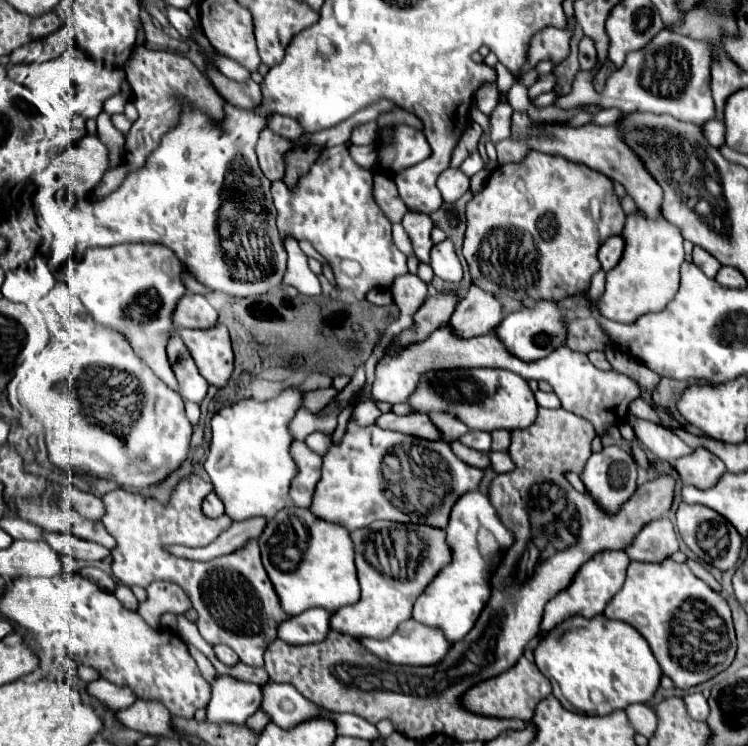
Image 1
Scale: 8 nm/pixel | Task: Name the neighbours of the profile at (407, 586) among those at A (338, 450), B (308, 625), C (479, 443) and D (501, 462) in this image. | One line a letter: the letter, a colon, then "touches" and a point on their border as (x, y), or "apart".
A: touches (398, 522)
B: touches (330, 620)
C: apart
D: apart

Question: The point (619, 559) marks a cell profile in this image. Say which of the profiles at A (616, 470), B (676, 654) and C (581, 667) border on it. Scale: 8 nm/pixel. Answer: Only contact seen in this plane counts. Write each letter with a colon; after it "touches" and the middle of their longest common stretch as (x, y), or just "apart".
A: apart
B: touches (620, 589)
C: touches (575, 616)

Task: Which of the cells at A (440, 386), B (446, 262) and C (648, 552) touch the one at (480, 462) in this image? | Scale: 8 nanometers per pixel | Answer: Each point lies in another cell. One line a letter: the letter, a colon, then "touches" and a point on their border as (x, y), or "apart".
A: apart
B: apart
C: apart

